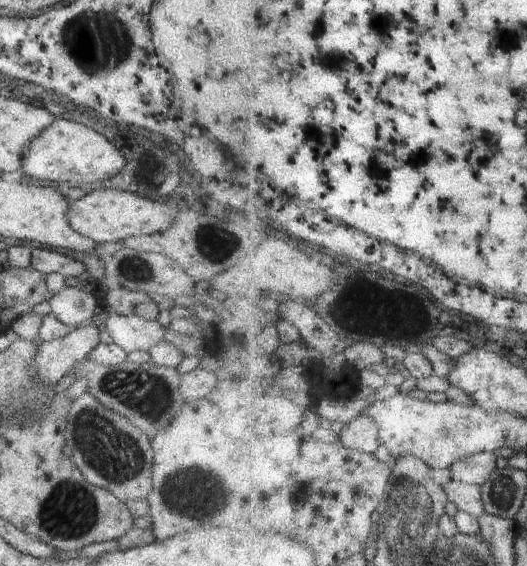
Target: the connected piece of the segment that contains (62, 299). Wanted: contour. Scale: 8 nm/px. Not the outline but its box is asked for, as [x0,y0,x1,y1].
[48,286,103,330]

